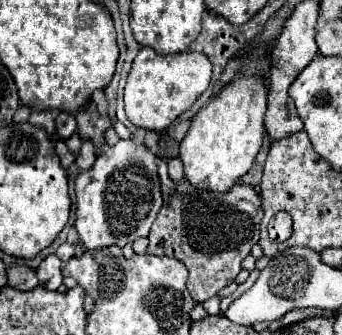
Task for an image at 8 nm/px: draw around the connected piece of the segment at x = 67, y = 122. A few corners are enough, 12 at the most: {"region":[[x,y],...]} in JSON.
{"region":[[70,112],[56,116],[56,132],[60,138],[72,136],[76,120]]}

